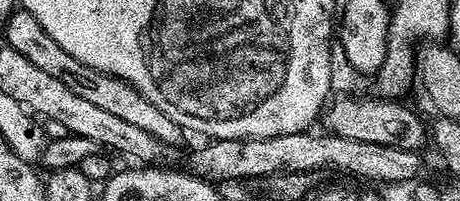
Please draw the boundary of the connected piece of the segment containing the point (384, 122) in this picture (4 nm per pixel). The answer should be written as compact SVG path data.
M339 96L327 104L324 110L324 121L326 117L326 125L330 128L327 130L333 136L360 139L360 143L380 143L380 147L400 147L415 151L421 150L422 144L427 144L427 122L422 122L416 114L405 109L401 100L356 96Z

